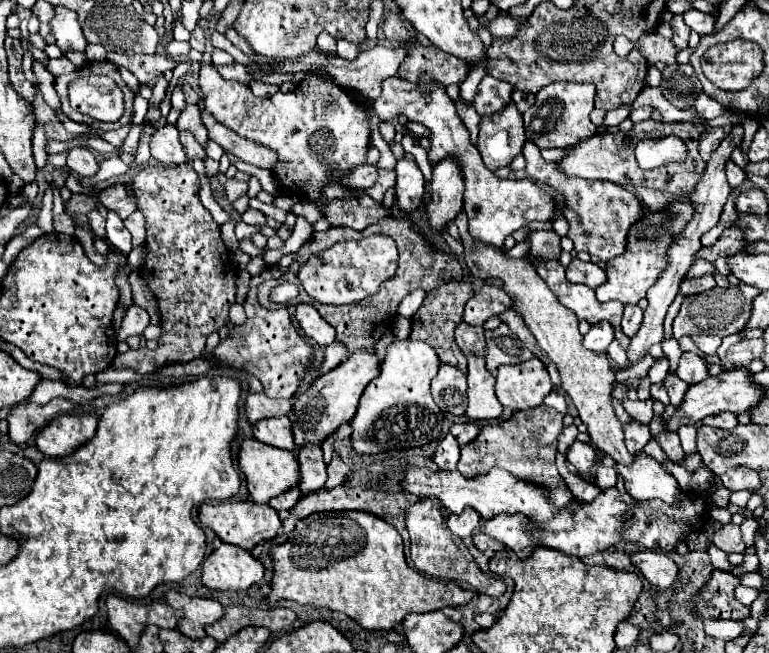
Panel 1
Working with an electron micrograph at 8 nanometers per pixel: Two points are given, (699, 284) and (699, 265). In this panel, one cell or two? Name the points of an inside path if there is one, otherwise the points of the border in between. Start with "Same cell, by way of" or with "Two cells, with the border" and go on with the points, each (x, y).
Two cells, with the border (687, 278), (696, 278), (706, 274), (715, 276)

